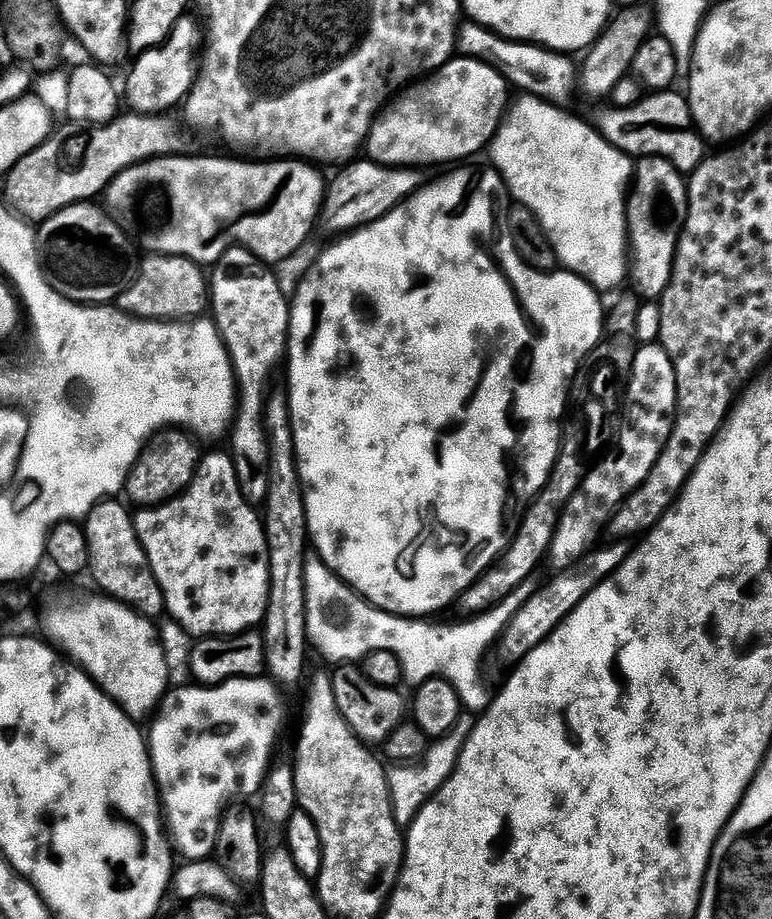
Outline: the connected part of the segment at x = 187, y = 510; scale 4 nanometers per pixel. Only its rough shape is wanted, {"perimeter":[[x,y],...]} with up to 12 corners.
{"perimeter":[[231,455],[134,516],[192,638],[263,625],[261,513]]}

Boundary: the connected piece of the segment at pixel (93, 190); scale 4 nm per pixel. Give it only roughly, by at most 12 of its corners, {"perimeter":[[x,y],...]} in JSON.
{"perimeter":[[120,114],[84,168],[56,172],[48,137],[2,180],[12,211],[43,222],[99,197],[131,164],[179,156],[171,115]]}

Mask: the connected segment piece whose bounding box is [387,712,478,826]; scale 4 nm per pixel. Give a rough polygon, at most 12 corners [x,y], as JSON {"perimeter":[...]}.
{"perimeter":[[464,712],[424,759],[387,769],[392,814],[411,825],[456,770],[476,728]]}

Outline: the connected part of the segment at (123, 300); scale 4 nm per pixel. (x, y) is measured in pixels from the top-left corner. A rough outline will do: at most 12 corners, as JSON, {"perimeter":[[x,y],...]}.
{"perimeter":[[152,254],[118,297],[142,320],[191,322],[210,284],[187,256]]}

